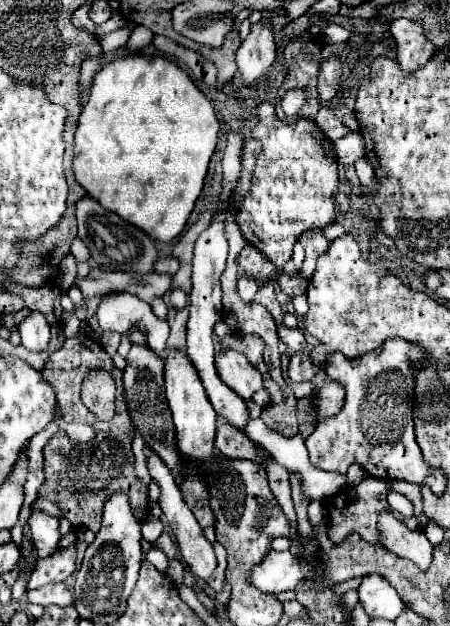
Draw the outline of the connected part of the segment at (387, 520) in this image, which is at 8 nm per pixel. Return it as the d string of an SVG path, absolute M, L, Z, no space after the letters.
M391 512L381 514L379 532L381 532L381 544L387 550L391 550L403 558L413 560L421 570L431 564L433 544L427 540L427 536L419 530L411 532L397 518L393 518Z

